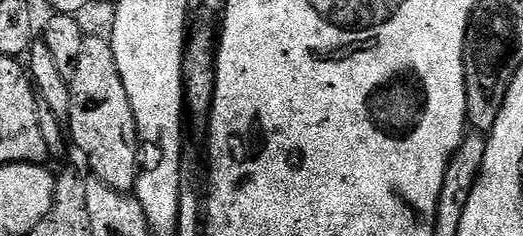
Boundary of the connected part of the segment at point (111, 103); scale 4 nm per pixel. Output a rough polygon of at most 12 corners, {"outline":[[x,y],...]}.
{"outline":[[88,34],[69,140],[131,192],[139,135],[106,35]]}

